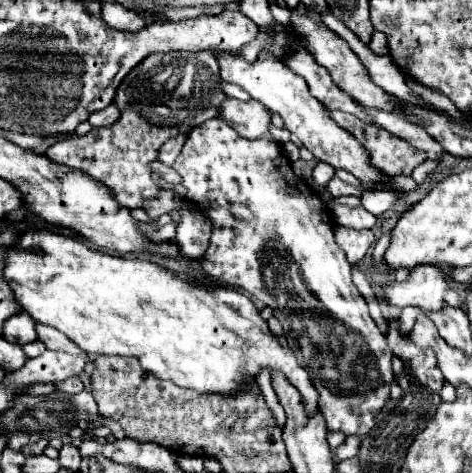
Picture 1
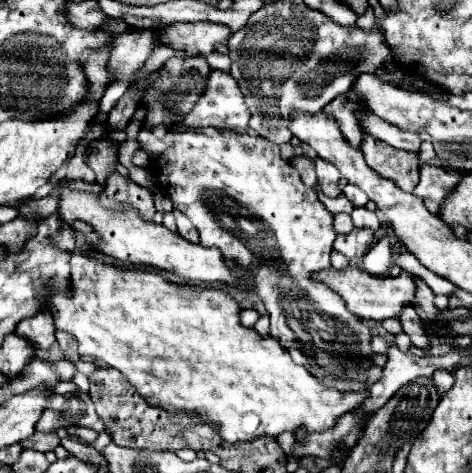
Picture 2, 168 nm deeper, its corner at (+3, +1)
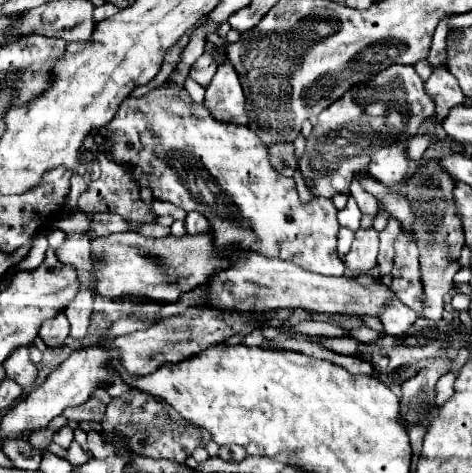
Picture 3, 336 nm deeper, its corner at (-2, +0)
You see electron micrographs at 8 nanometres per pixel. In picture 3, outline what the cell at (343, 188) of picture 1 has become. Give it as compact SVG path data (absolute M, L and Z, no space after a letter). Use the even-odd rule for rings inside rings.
M353 179L353 183L351 183L351 195L357 201L363 215L377 215L381 211L381 203L377 201L377 197L373 197L369 191L365 191L357 179Z

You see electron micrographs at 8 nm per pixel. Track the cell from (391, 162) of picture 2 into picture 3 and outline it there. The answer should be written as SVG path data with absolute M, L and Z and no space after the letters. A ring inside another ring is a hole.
M401 141L381 147L377 153L373 153L369 163L369 173L387 187L395 187L401 181L405 181L407 169L409 169L407 147Z

